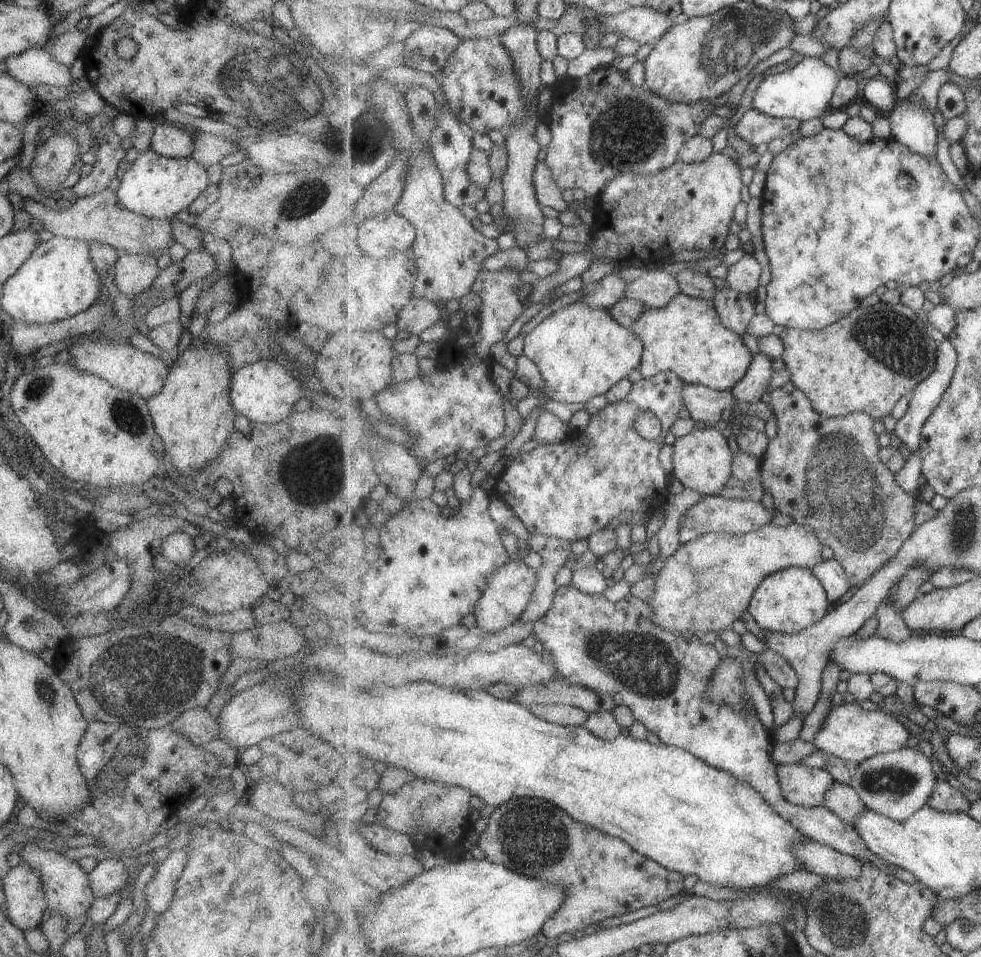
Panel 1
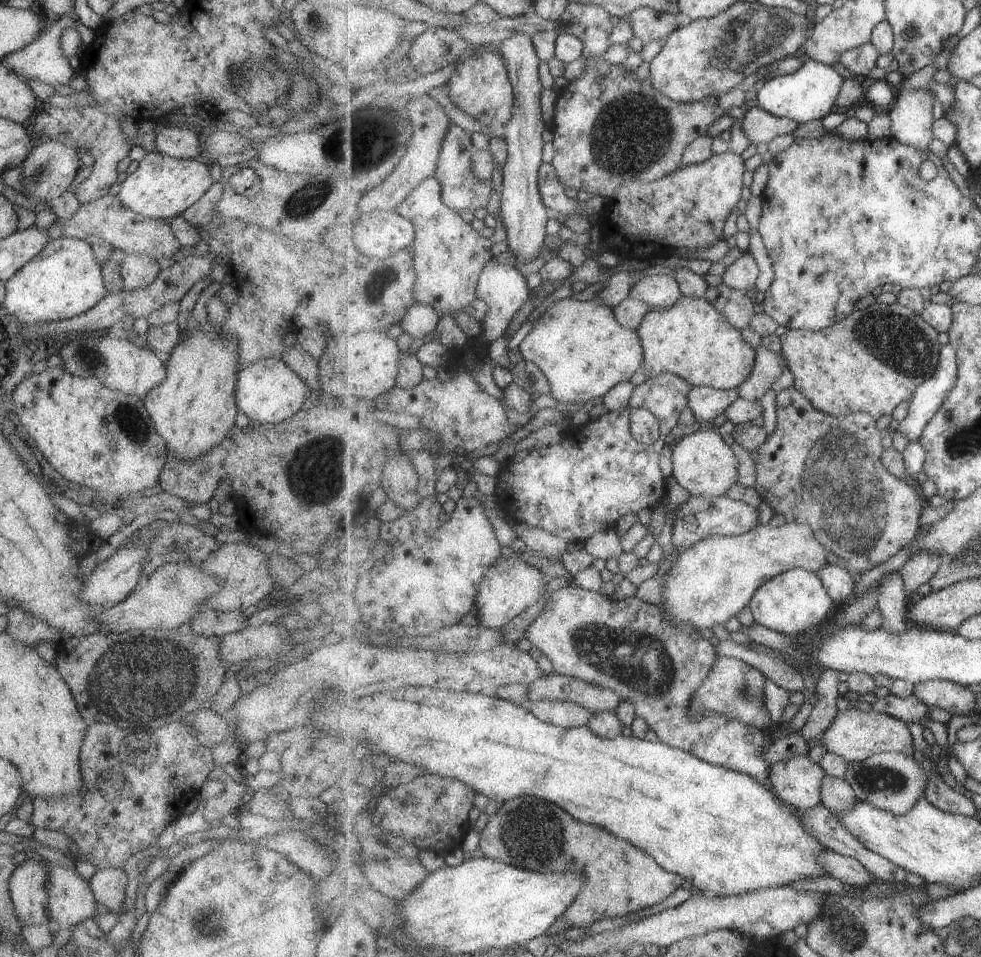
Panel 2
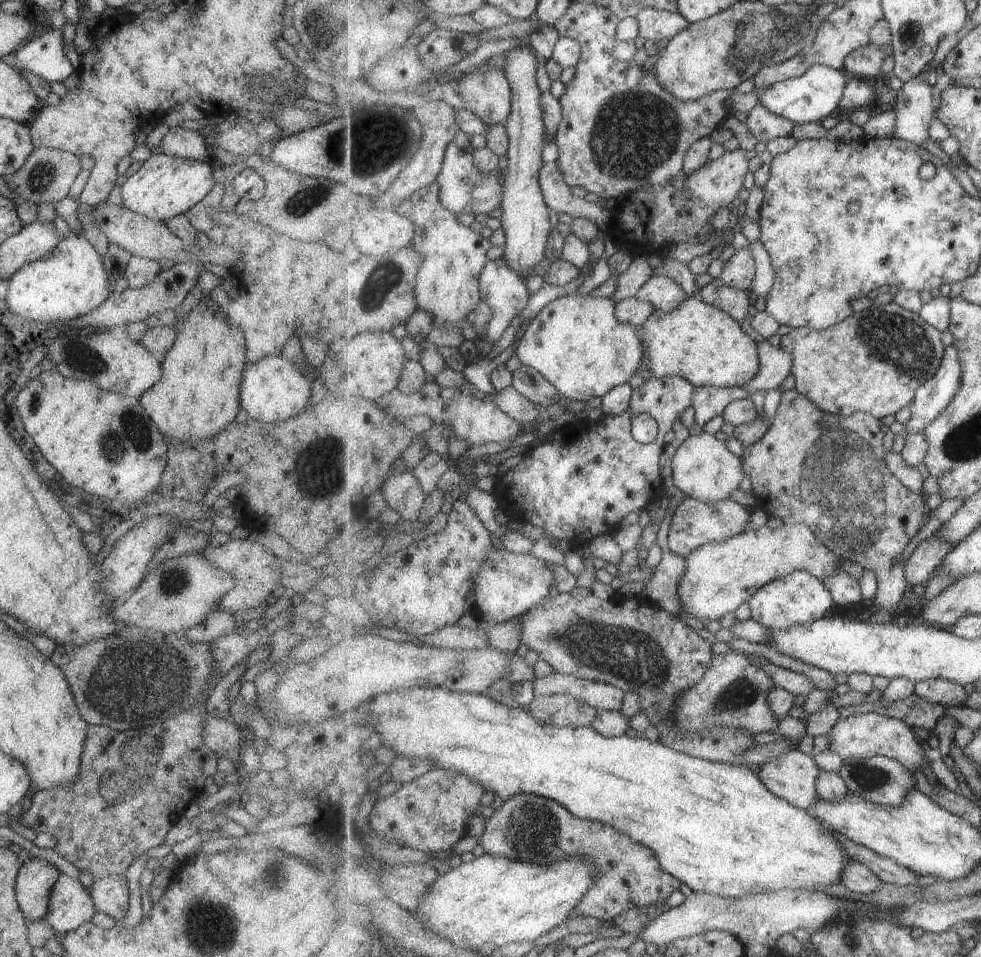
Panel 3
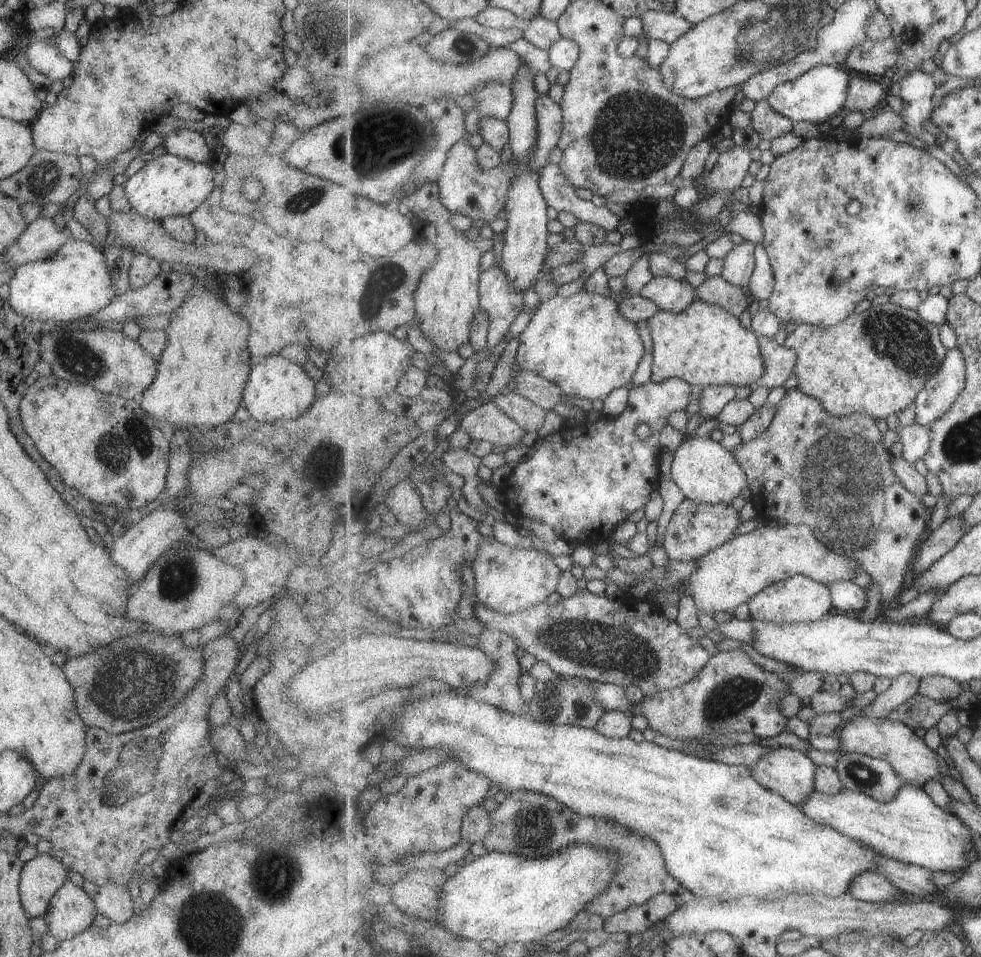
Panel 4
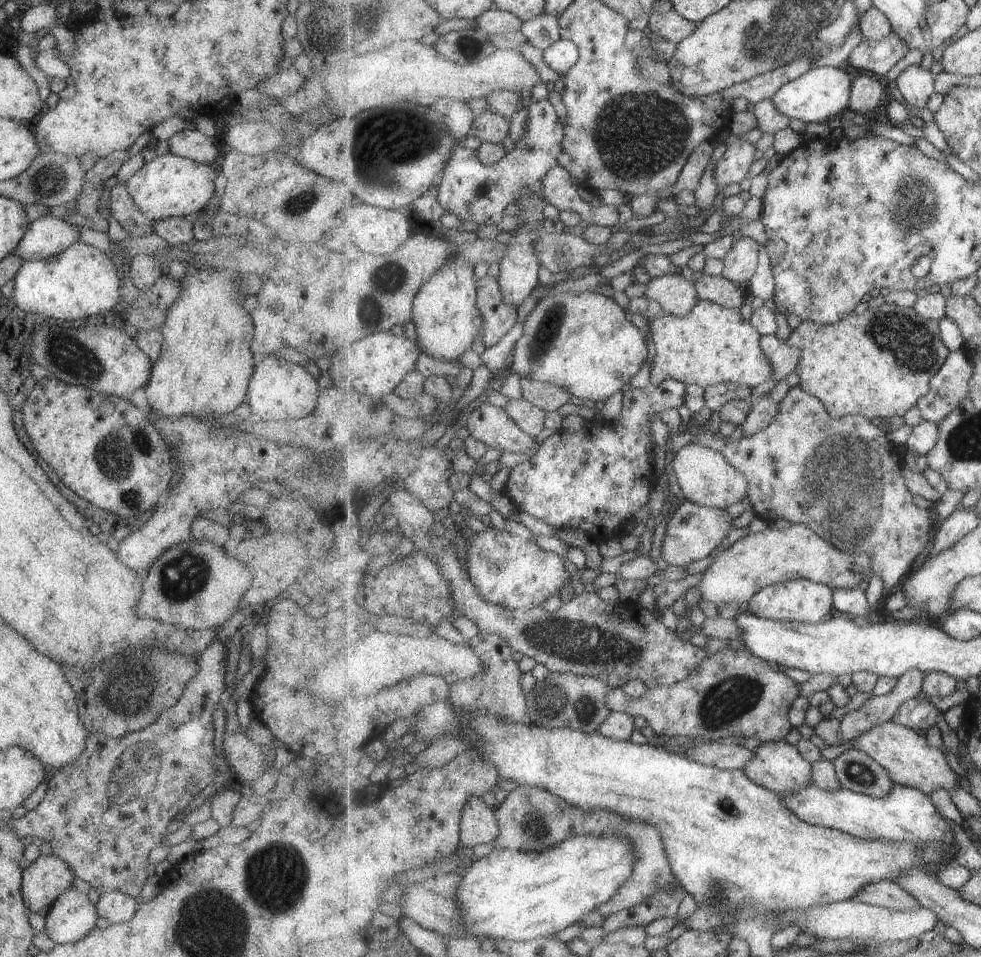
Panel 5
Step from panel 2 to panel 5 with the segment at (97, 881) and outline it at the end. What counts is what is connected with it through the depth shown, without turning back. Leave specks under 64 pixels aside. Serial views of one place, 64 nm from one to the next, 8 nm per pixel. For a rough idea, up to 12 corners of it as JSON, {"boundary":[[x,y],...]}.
{"boundary":[[113,890],[100,895],[98,916],[124,923],[138,901]]}

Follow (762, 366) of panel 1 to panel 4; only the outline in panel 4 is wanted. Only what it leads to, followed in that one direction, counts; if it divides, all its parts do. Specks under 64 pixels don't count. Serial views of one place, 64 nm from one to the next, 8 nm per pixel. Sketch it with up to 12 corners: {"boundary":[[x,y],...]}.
{"boundary":[[759,337],[766,373],[751,388],[785,384],[798,352],[772,337]]}

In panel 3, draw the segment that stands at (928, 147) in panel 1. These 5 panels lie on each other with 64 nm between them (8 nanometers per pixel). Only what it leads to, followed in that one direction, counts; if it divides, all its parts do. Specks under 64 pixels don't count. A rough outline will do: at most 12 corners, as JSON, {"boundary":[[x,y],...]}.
{"boundary":[[913,77],[897,91],[894,136],[920,145],[936,113],[933,85]]}

